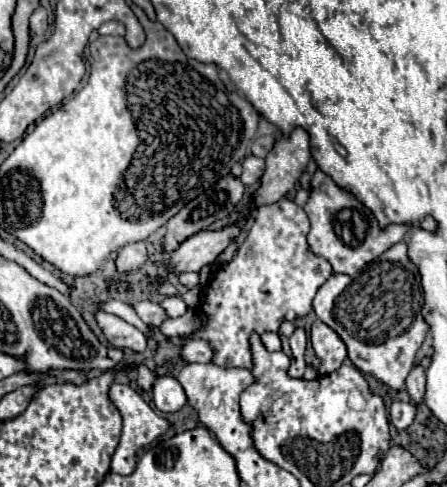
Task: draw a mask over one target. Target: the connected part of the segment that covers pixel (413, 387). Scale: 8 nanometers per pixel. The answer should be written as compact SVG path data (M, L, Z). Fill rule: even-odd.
M415 365L411 373L407 375L407 391L413 403L419 403L423 399L425 395L425 367L423 365Z

